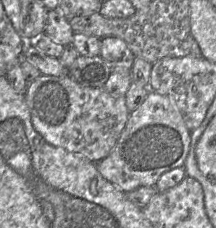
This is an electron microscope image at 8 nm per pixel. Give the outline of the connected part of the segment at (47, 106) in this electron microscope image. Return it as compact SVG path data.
M41 74L27 85L25 99L34 129L49 144L69 152L84 155L97 163L116 145L130 112L125 96L114 97L103 87L87 87L76 82L70 75L52 76Z

